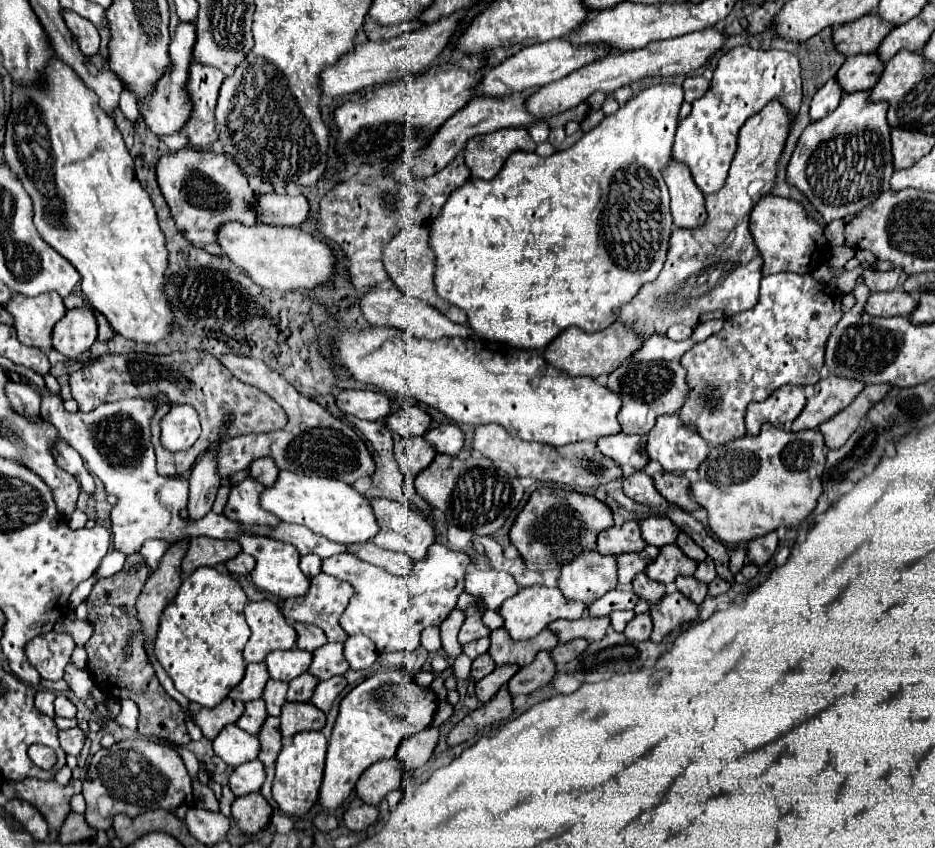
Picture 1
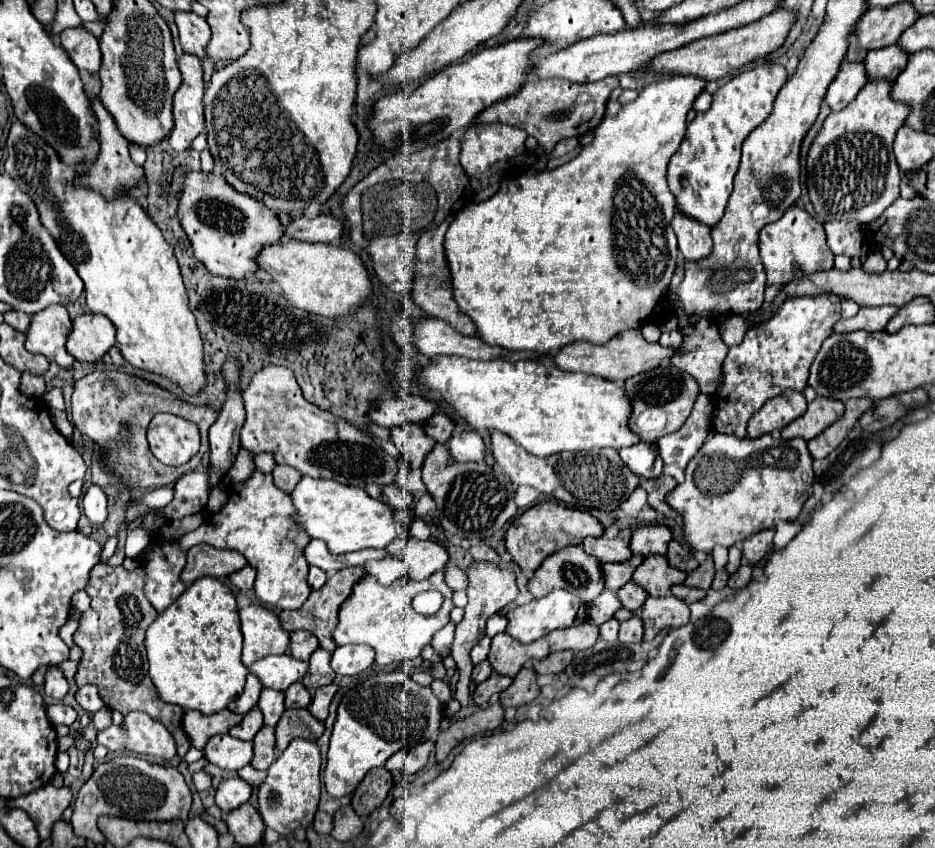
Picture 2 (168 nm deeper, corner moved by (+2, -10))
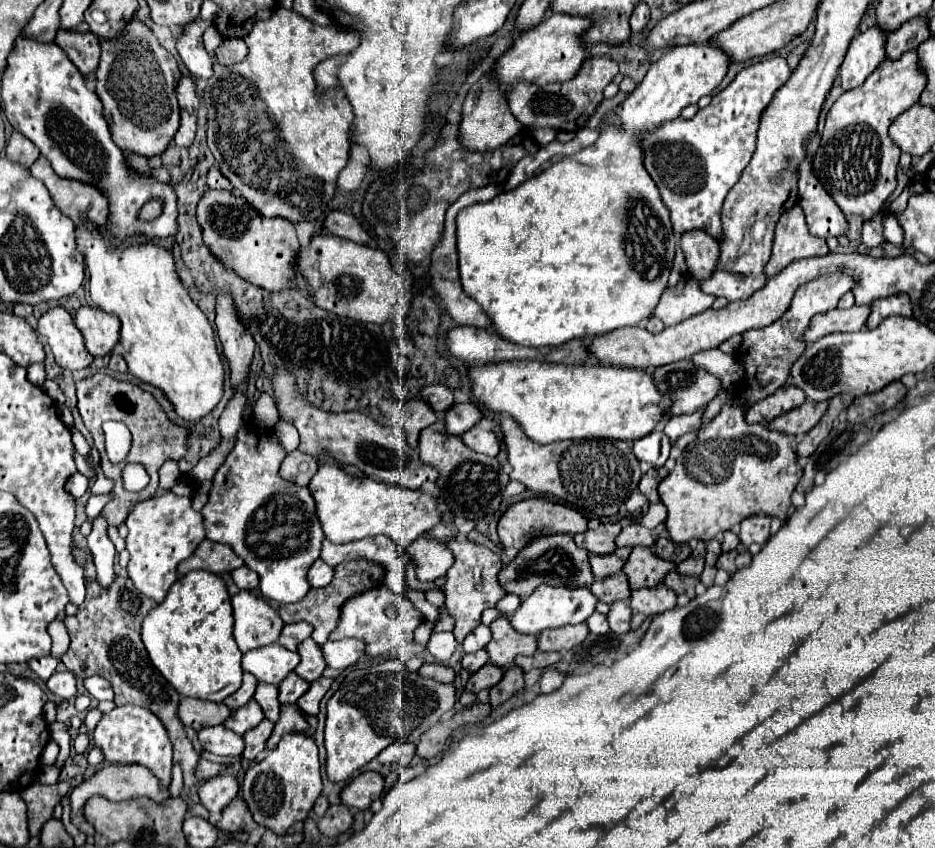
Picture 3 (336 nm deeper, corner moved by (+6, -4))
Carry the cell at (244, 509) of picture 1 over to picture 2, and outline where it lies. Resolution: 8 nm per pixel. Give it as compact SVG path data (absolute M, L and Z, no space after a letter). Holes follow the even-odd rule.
M253 472L247 482L231 488L231 496L219 514L209 516L197 530L179 538L177 544L183 552L201 542L215 548L241 552L257 570L257 598L273 608L297 610L311 594L311 588L307 586L309 564L303 556L303 544L307 544L309 536L303 536L303 532L291 524L291 512L295 512L295 508L289 494L275 488L269 474Z

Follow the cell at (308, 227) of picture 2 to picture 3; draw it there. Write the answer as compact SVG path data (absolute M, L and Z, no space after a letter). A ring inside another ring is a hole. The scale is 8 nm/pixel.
M331 212L325 220L325 228L341 238L349 238L353 242L369 242L371 236L369 232L363 230L363 226L357 222L357 218L353 214L345 214L345 212Z

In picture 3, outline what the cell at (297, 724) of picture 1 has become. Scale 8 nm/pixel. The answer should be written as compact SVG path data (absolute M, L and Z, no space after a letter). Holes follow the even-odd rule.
M287 704L281 708L281 718L277 720L273 734L267 740L267 750L273 750L277 746L277 742L281 740L281 736L287 732L299 732L305 736L313 736L315 728L317 728L315 716L303 714L303 710L299 710L297 704Z

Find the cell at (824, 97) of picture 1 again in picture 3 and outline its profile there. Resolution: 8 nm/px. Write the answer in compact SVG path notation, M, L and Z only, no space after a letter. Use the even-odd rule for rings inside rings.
M873 26L865 32L859 32L851 40L851 46L841 64L843 90L861 86L865 78L887 58L885 42L887 42L887 32L881 26Z

